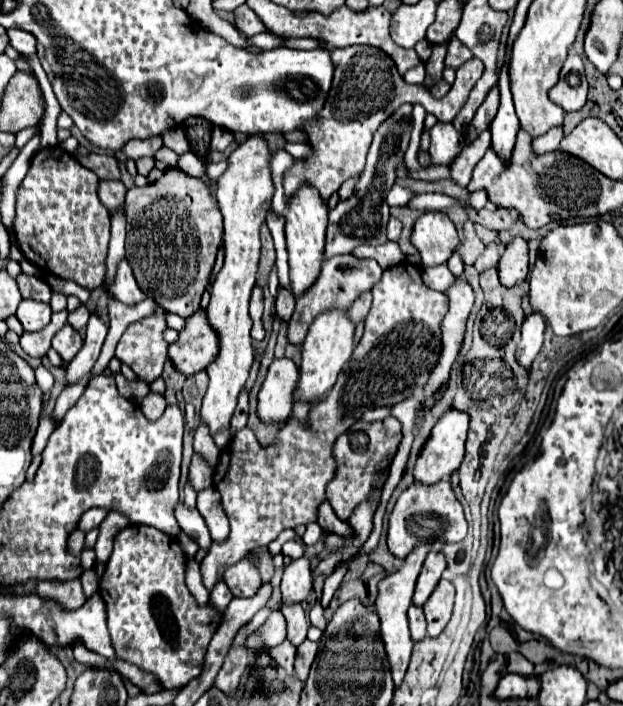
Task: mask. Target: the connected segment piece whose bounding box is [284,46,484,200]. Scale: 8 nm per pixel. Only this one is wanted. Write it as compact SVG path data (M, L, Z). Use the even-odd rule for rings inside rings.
M348 46L348 48L334 48L332 62L336 62L336 74L332 80L332 90L328 94L328 100L324 104L324 110L320 112L320 118L316 122L308 122L302 130L308 132L310 146L314 148L314 154L306 160L296 160L294 166L284 176L284 192L286 198L298 190L302 182L310 182L314 188L320 190L322 198L330 198L344 180L350 176L362 174L366 164L366 152L372 144L372 136L378 130L378 126L394 114L402 104L422 104L426 112L436 114L442 122L452 122L462 106L468 100L470 90L484 74L484 64L478 58L470 58L456 70L456 82L452 84L450 92L442 100L434 100L428 88L412 86L408 84L394 64L394 60L380 48L374 46Z

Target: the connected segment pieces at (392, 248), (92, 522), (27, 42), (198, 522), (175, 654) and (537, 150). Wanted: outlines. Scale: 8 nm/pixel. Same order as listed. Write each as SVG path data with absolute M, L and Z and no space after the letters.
M386 242L382 246L360 246L360 250L354 250L356 256L370 256L376 258L376 262L382 268L392 268L400 262L406 260L406 256L402 254L398 242Z
M90 508L90 510L86 510L86 512L82 514L82 518L80 518L80 522L78 522L78 528L80 528L82 532L90 532L90 530L94 530L94 528L104 520L106 514L108 514L108 510Z
M10 28L8 30L8 38L10 38L10 44L20 52L20 54L36 54L36 38L20 28Z
M178 504L176 520L178 520L180 528L198 544L198 548L208 550L212 546L208 526L204 526L204 518L200 518L200 512L196 508L186 508L184 504Z
M128 524L114 538L114 550L106 562L106 572L98 588L100 596L106 602L108 632L116 650L116 658L122 658L146 672L156 674L164 688L182 688L200 674L208 642L220 622L220 614L214 608L200 608L196 604L194 596L184 584L184 568L186 556L172 536L152 526Z
M562 128L550 130L548 134L532 140L532 154L542 156L542 154L548 154L548 152L556 152L558 146L560 146L560 140L562 140Z

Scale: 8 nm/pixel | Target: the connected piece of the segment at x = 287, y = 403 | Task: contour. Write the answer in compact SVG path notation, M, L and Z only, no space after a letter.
M290 358L270 364L268 376L258 394L258 416L262 422L288 420L292 410L292 386L296 386L298 368Z

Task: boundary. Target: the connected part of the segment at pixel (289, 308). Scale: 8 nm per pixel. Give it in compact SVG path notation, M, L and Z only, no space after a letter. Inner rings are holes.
M278 290L278 296L276 296L276 314L280 320L288 322L292 312L294 312L294 296L288 292L288 290Z

